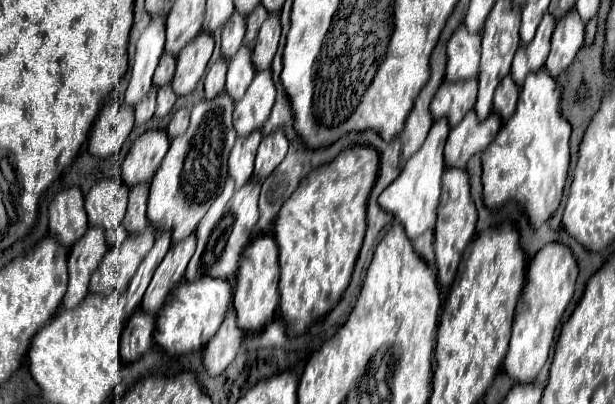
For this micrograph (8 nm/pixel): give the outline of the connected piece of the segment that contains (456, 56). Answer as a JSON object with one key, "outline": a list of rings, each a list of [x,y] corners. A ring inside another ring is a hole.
{"outline":[[[460,25],[450,37],[446,53],[446,81],[466,81],[476,77],[480,61],[480,33],[470,33]]]}

